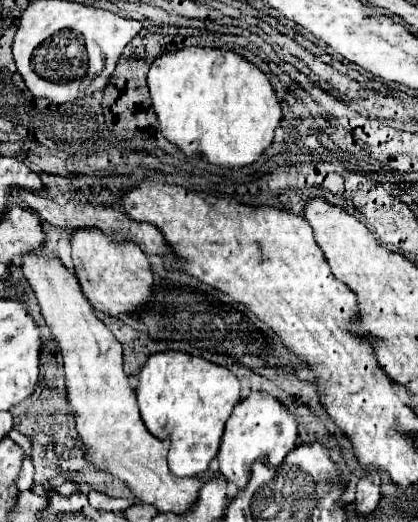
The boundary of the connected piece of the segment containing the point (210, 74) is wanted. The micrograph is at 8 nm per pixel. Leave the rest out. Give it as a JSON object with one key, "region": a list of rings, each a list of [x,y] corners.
{"region":[[[203,46],[171,48],[157,56],[149,68],[147,84],[153,98],[161,130],[165,138],[177,144],[187,156],[201,154],[209,162],[225,168],[241,168],[253,164],[273,140],[273,132],[281,122],[281,104],[267,74],[237,52]]]}

